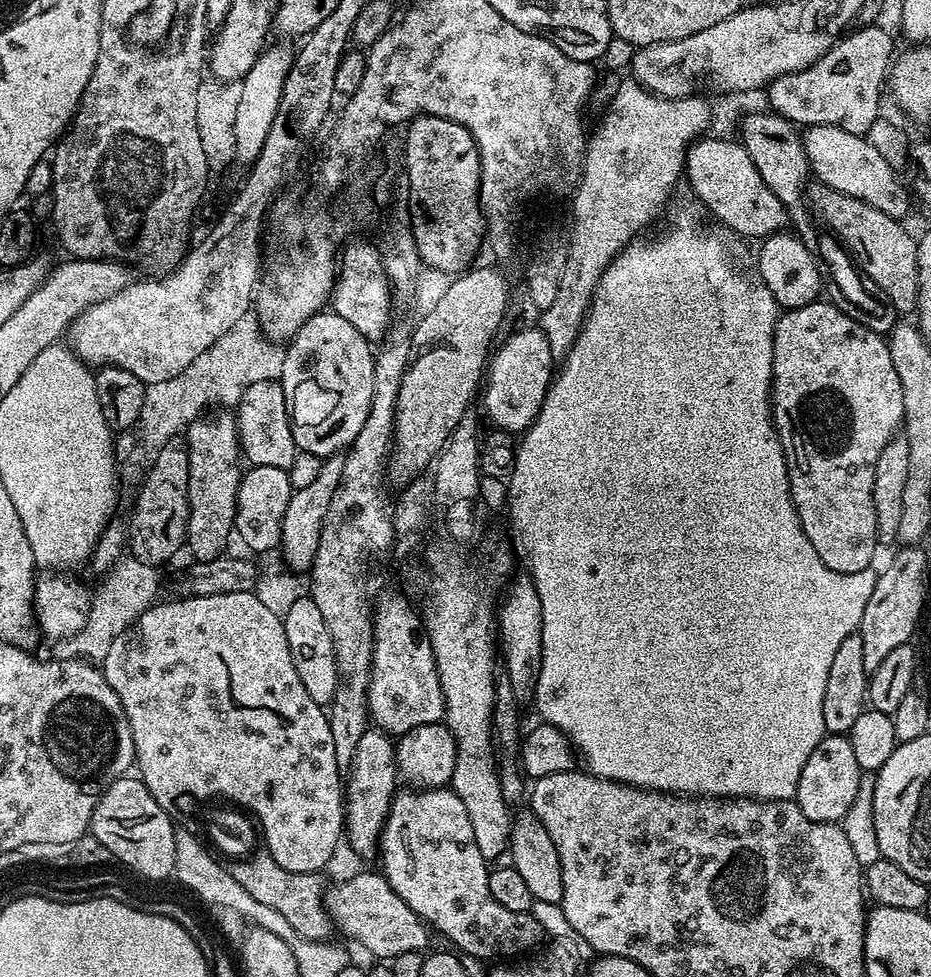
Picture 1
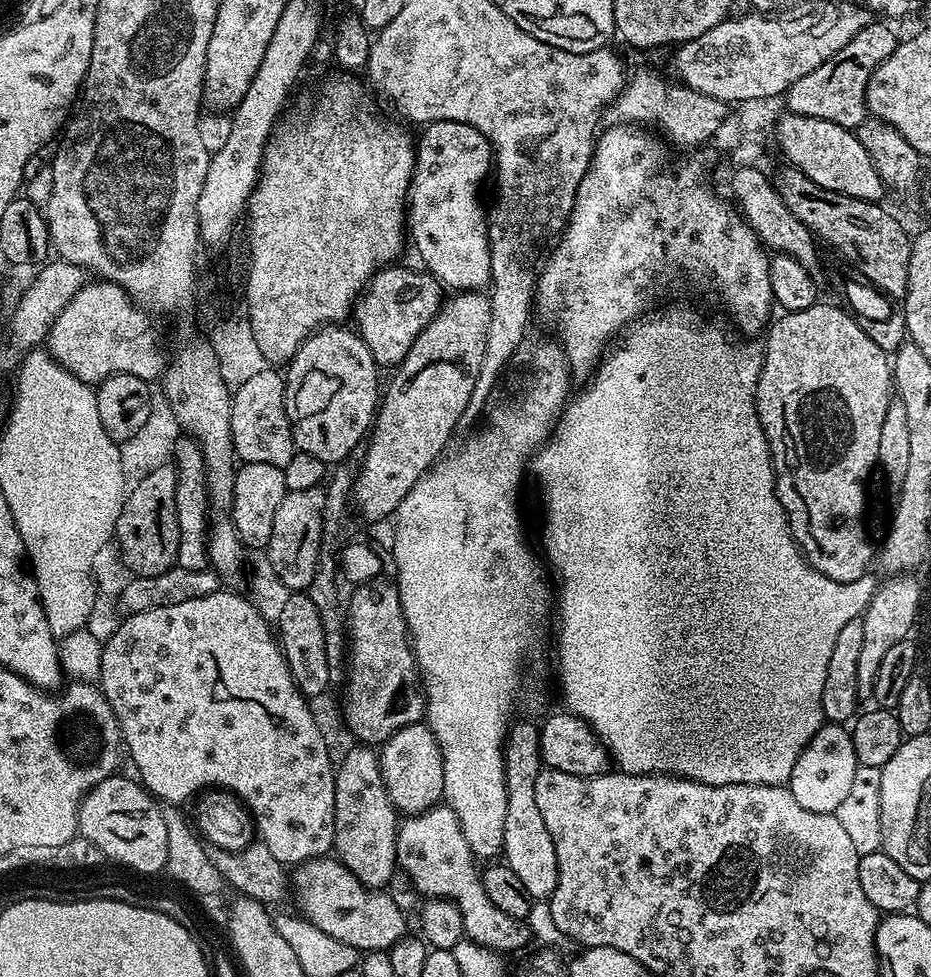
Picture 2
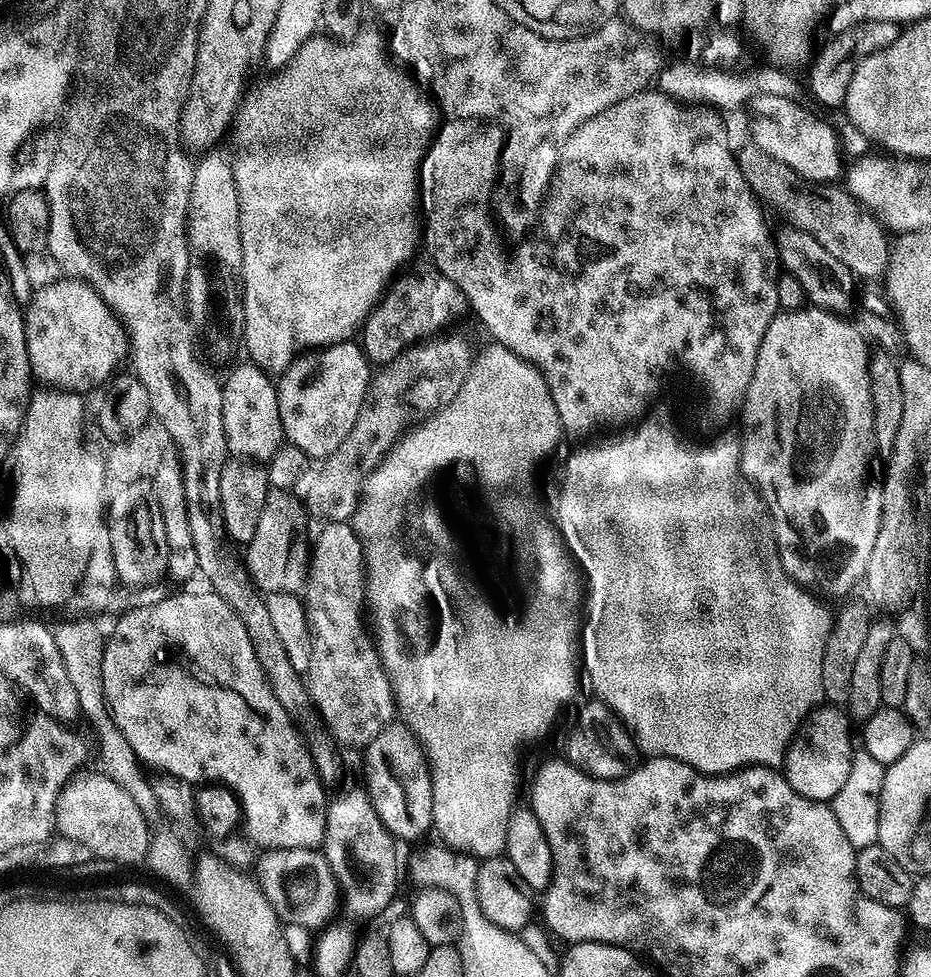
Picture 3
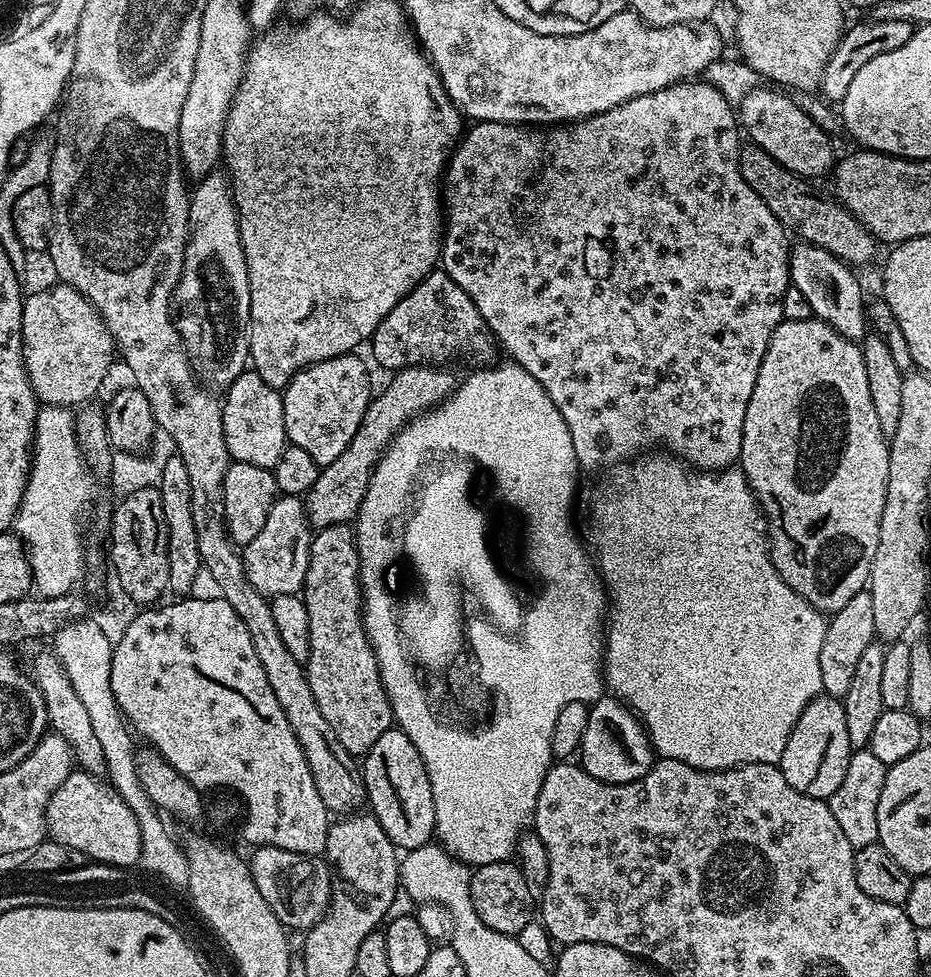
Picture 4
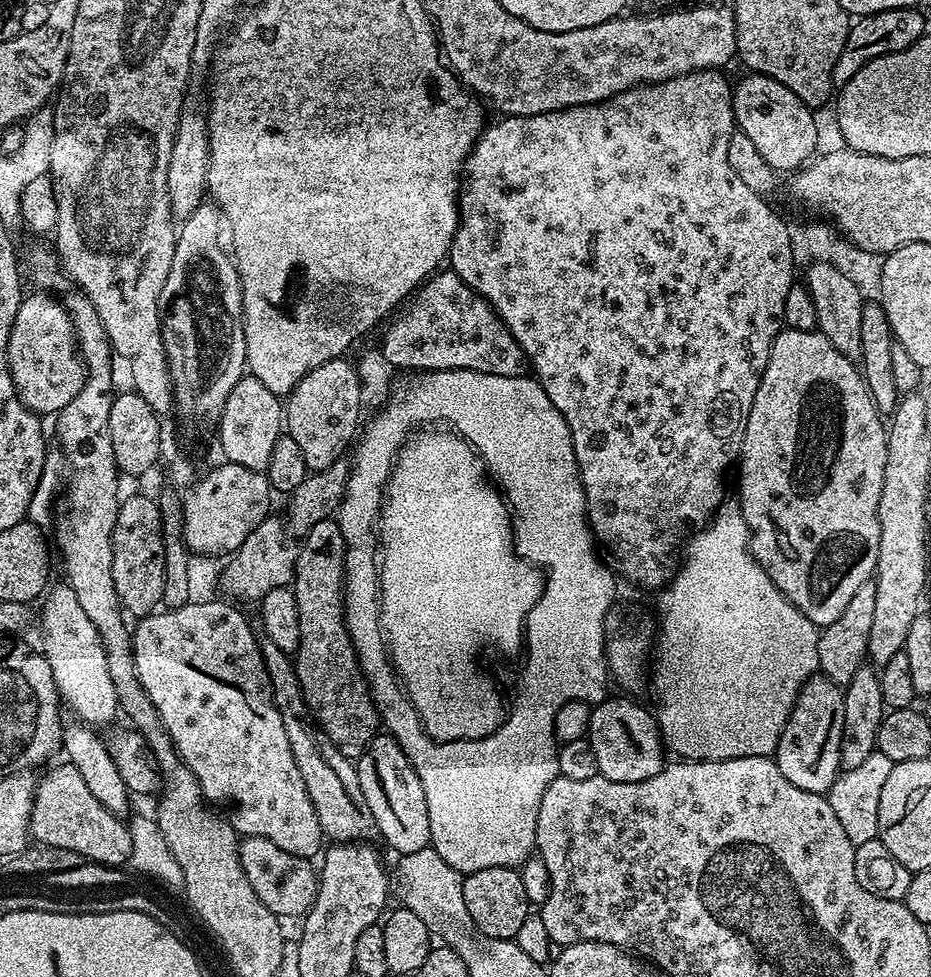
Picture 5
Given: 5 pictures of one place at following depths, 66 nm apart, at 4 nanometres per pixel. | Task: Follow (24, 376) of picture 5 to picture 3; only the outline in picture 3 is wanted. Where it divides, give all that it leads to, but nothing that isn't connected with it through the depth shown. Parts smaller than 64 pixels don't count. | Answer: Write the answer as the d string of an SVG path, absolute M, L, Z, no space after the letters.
M59 279L45 288L37 287L24 312L30 366L37 373L47 368L52 372L76 372L76 384L66 381L63 391L88 394L99 384L107 385L115 368L129 359L130 337L120 317L85 280Z

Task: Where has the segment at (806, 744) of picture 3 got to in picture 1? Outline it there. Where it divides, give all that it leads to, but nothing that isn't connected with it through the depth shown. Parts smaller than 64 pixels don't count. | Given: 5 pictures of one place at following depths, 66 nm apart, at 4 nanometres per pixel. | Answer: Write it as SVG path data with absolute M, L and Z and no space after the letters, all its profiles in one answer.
M826 734L822 742L814 746L814 754L806 758L806 766L802 766L802 778L798 778L794 797L796 806L814 822L840 822L857 797L860 775L861 770L847 735Z

